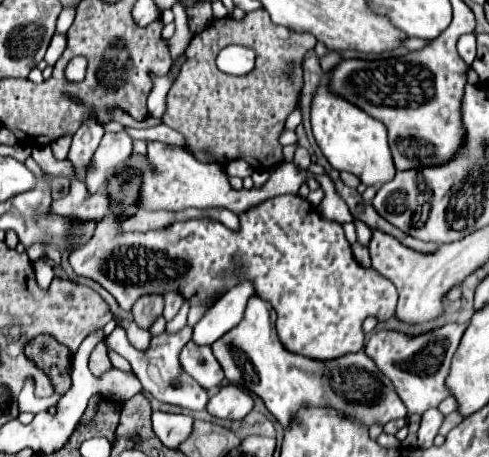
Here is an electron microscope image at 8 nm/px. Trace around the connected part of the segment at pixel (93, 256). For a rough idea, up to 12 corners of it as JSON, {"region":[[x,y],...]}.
{"region":[[298,195],[122,233],[108,213],[70,255],[118,293],[254,281],[290,353],[364,347],[398,293]]}

